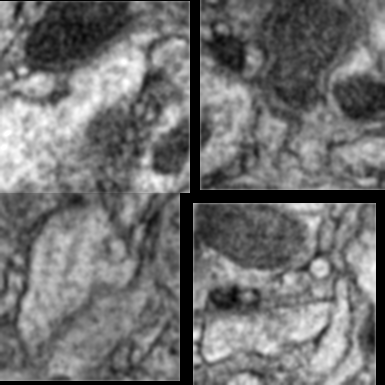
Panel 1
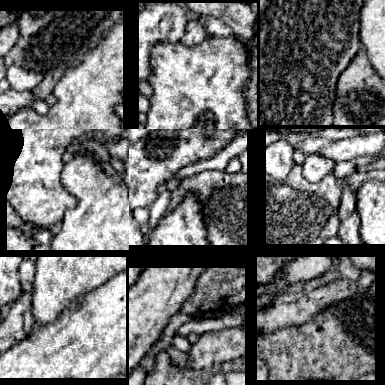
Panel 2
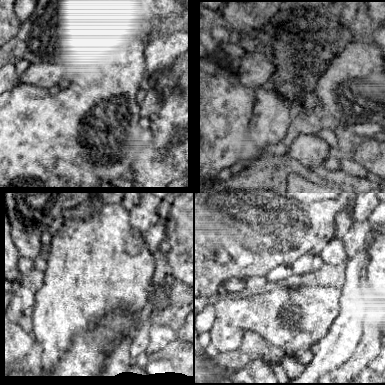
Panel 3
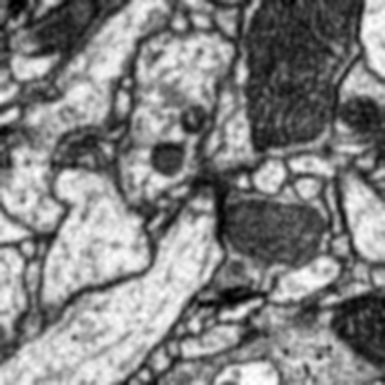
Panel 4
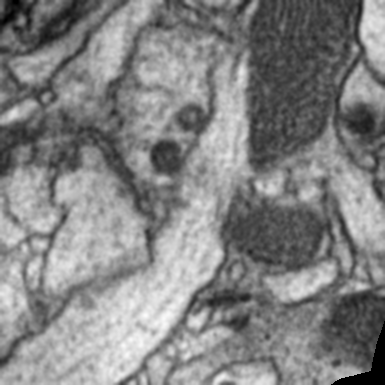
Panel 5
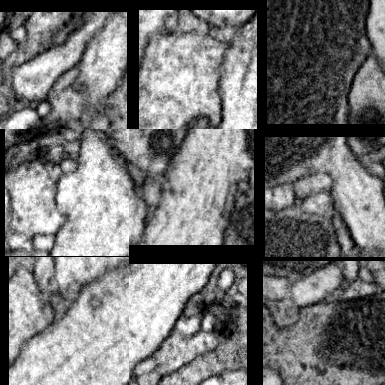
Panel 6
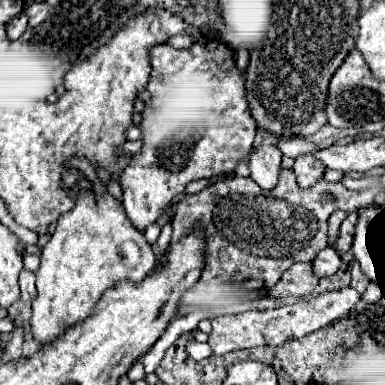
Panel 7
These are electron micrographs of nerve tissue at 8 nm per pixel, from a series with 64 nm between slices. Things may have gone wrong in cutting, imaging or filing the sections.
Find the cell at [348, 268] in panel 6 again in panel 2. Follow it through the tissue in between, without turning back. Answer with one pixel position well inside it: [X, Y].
[350, 231]

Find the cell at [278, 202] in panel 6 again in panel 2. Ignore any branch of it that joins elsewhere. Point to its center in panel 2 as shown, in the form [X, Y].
[278, 160]

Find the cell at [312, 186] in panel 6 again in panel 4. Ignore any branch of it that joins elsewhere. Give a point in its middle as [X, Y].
[300, 164]

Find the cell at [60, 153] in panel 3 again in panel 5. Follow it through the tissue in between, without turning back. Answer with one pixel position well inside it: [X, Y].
[81, 87]

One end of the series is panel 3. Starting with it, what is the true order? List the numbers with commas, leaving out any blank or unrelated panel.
3, 1, 7, 2, 4, 5, 6

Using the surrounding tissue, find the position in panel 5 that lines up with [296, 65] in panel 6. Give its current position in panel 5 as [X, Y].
[286, 69]

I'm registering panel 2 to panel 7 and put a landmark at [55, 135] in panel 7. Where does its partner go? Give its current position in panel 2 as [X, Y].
[62, 129]

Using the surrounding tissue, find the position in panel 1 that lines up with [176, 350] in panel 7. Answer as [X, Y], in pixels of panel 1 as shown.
[163, 345]

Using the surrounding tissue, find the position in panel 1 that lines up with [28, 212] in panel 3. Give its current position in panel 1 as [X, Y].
[10, 217]

